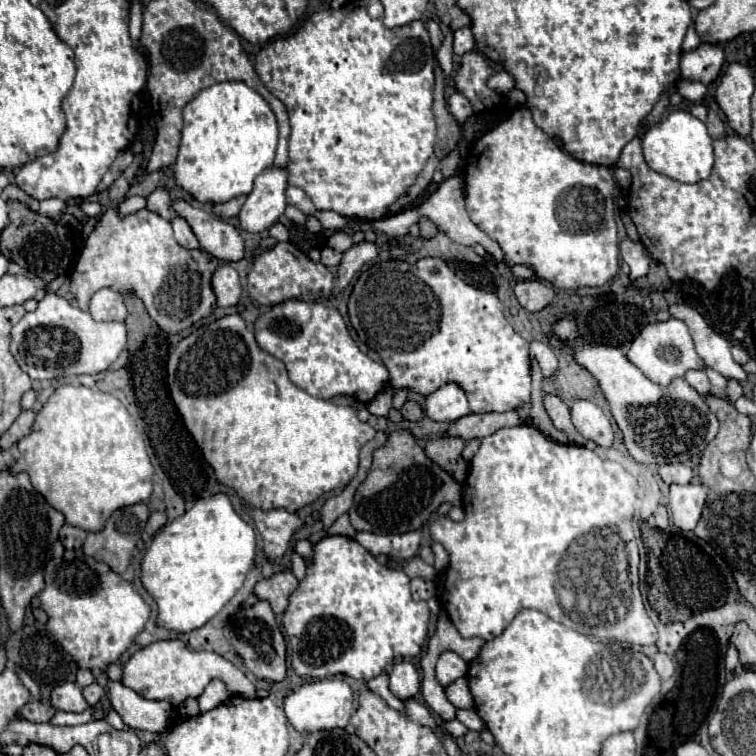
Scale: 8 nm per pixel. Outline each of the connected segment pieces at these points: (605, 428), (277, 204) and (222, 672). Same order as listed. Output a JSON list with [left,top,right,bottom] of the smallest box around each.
[[571,399,613,447],[239,167,287,231],[123,639,255,705]]

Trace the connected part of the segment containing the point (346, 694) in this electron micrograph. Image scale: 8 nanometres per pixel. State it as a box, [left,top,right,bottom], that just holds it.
[285,679,353,733]

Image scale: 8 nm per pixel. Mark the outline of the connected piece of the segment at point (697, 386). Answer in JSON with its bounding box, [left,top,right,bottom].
[685,369,709,395]

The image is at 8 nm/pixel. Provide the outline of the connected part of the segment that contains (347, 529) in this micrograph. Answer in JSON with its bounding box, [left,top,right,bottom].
[327,515,355,537]

